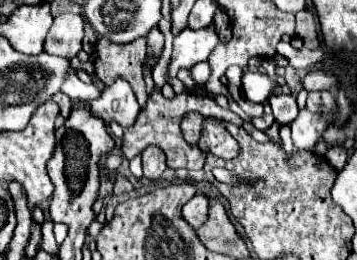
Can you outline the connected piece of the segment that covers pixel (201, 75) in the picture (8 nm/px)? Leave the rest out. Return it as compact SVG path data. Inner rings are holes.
M201 62L201 64L197 64L197 66L191 68L191 78L193 78L193 82L199 84L199 86L203 86L203 84L207 82L209 74L211 74L211 70L209 70L209 64L207 64L207 62Z

